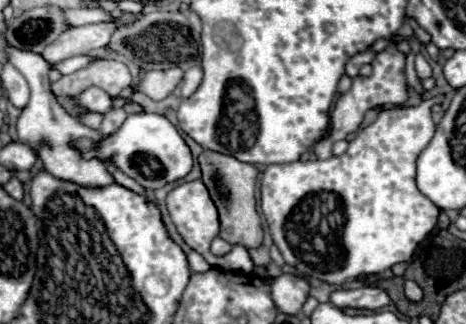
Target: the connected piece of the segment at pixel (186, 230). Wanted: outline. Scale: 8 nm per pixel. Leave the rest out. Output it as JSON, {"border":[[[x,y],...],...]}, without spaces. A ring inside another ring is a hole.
{"border":[[[189,181],[189,183],[181,183],[177,185],[173,191],[169,191],[167,199],[167,211],[171,215],[171,221],[175,223],[179,235],[183,237],[183,241],[195,249],[197,253],[201,253],[205,259],[209,259],[213,265],[217,267],[227,267],[227,257],[213,257],[209,251],[211,241],[219,235],[219,217],[217,217],[217,209],[205,189],[205,185],[201,181]]]}

